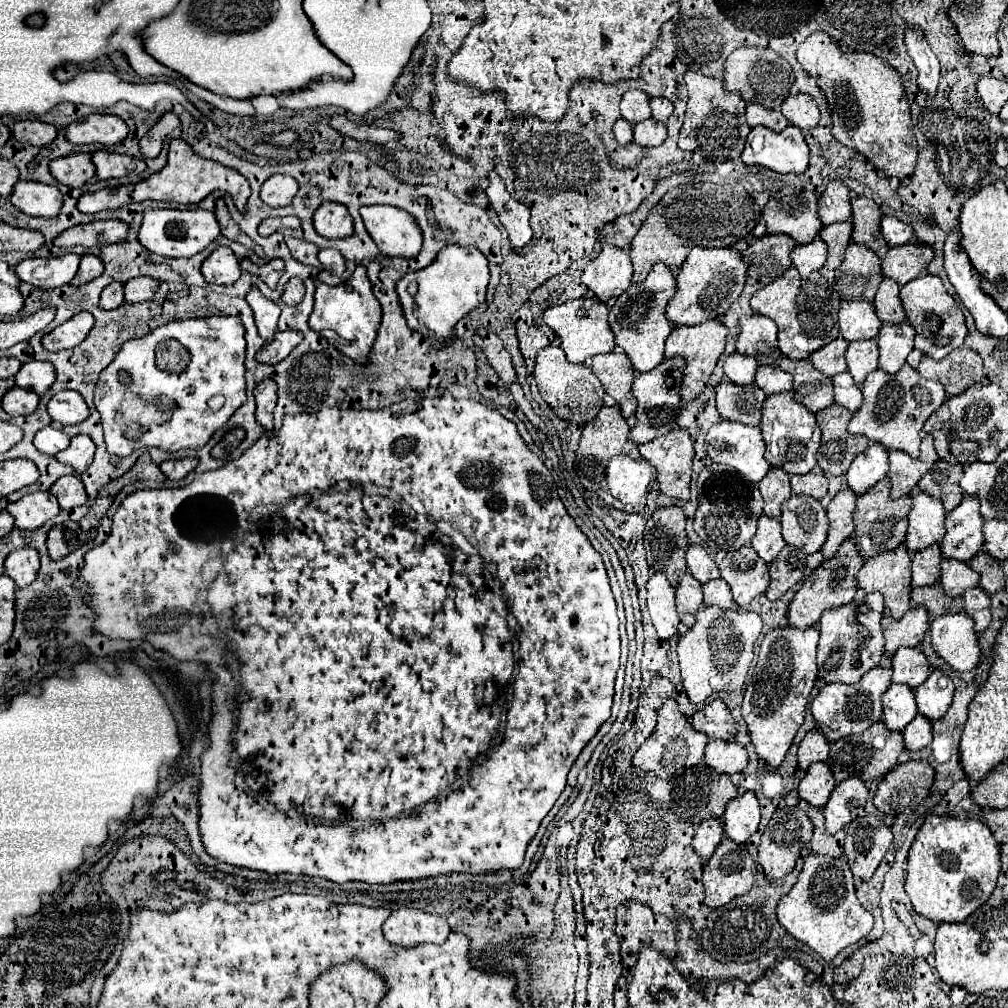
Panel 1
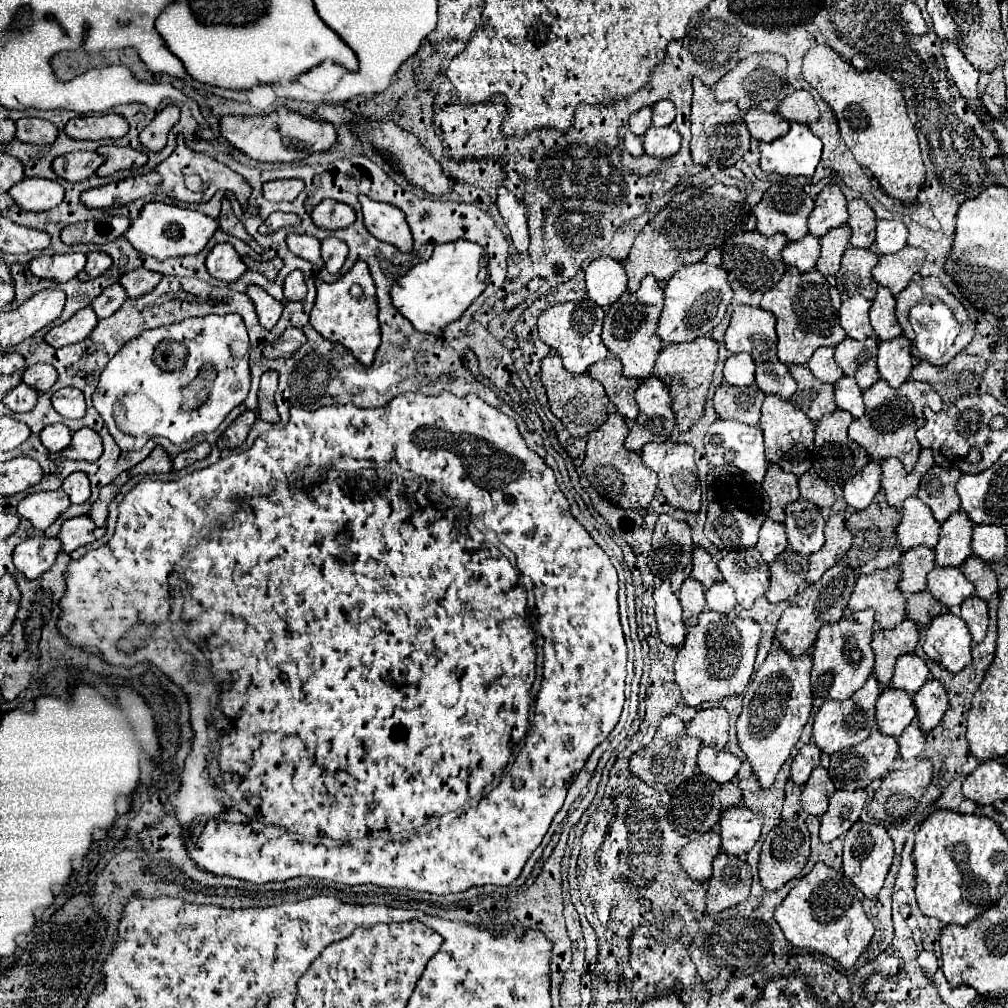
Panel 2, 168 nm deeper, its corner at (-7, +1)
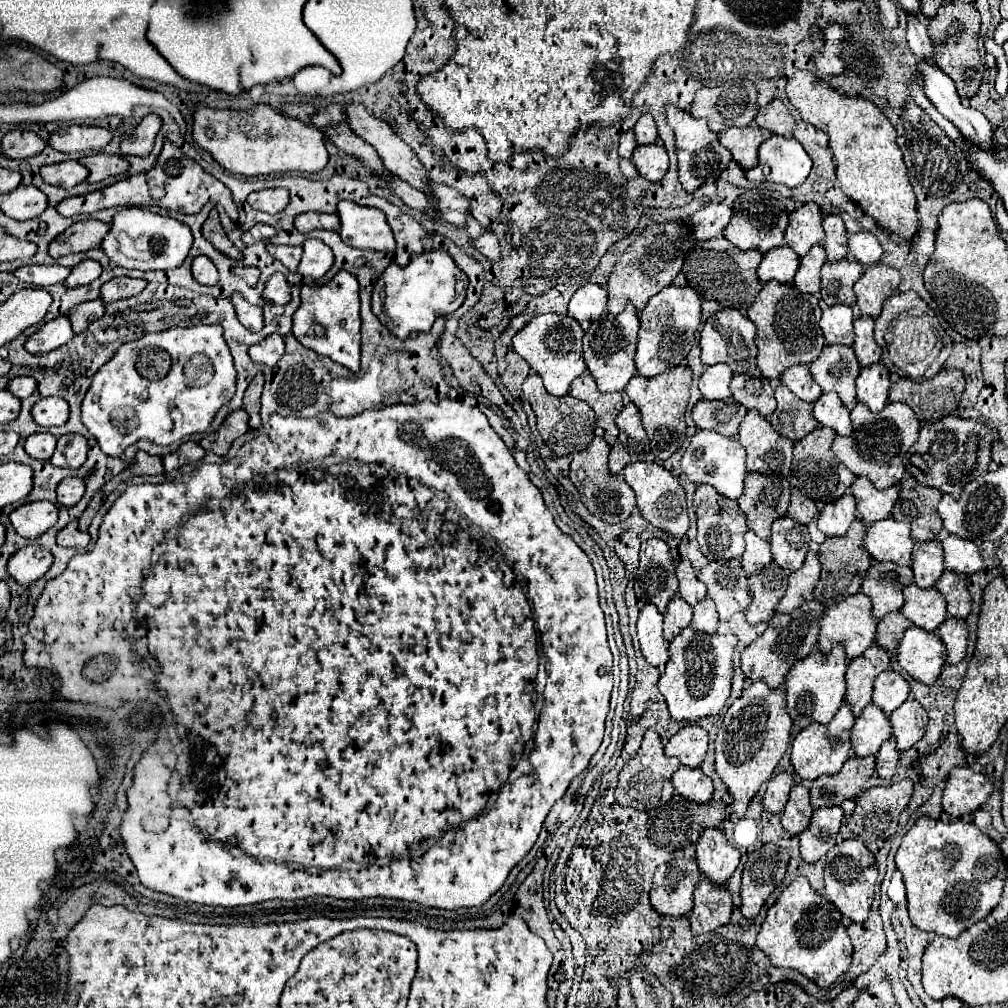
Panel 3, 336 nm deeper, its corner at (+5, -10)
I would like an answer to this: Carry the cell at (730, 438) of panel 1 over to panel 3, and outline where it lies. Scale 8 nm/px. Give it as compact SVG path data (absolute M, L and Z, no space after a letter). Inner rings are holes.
M696 430L692 436L682 462L682 472L688 476L694 484L710 484L722 494L724 498L736 500L744 490L744 476L746 476L746 462L744 462L744 448L736 442L736 438L724 438L722 434L708 432L708 430Z

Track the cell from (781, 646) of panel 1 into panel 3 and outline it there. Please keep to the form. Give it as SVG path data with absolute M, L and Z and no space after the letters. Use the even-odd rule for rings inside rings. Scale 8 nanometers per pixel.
M764 682L750 684L740 698L728 708L722 726L716 734L716 762L714 770L734 798L732 810L742 818L752 796L770 780L774 768L784 756L790 742L792 720L784 712L784 690L768 690Z

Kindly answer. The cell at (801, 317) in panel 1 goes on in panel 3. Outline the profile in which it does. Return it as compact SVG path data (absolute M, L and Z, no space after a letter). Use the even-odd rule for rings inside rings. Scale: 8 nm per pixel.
M776 280L766 282L754 304L748 308L748 318L756 324L756 366L768 380L778 380L780 374L794 364L810 364L824 348L824 336L820 328L820 304L814 294L802 294L792 284L780 284Z

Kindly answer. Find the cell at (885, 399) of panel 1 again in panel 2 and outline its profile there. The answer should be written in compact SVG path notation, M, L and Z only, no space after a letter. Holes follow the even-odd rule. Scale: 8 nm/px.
M878 379L870 389L864 391L864 405L866 415L854 419L848 427L850 439L864 447L872 459L882 461L888 457L898 457L904 463L906 471L912 471L920 453L916 431L924 425L924 407L930 407L932 411L942 411L944 405L940 395L924 381L908 379L898 389L894 389L888 385L888 381Z

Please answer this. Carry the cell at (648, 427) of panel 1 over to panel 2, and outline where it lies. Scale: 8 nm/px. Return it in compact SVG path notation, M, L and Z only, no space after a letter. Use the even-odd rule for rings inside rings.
M650 375L636 389L636 403L640 407L640 415L636 417L624 445L630 451L640 451L646 443L666 441L676 427L668 385L656 375Z

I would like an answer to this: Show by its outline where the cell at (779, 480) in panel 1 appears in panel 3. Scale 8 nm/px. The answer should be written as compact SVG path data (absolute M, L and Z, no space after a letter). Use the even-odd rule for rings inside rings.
M748 472L738 504L746 514L748 528L766 540L770 536L770 524L776 518L786 516L790 504L790 484L772 480L764 474Z

